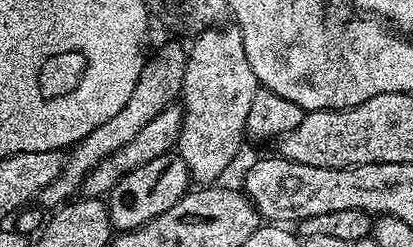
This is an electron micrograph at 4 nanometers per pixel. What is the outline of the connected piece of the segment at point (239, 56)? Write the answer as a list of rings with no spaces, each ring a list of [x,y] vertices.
[[[225,26],[204,29],[193,49],[188,49],[185,61],[183,114],[175,152],[185,161],[190,177],[201,186],[220,181],[217,179],[232,166],[243,141],[251,98],[259,91],[257,76],[243,50],[240,30],[236,26],[221,27]]]

